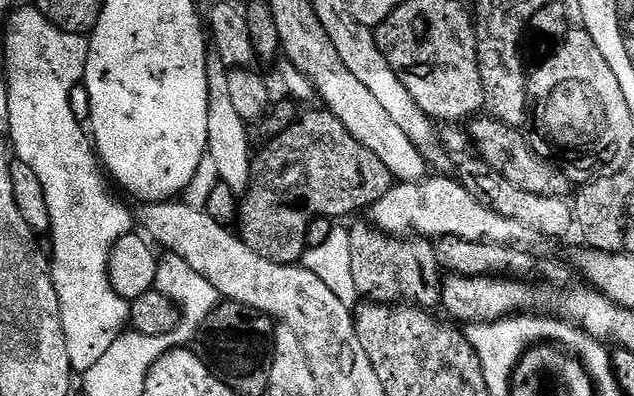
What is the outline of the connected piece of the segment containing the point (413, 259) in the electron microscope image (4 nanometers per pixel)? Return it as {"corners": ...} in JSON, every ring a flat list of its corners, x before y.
{"corners":[[367,222,350,225,349,231,353,281,360,297,377,304,414,304,428,310,440,307,441,269,430,239,389,236]]}

